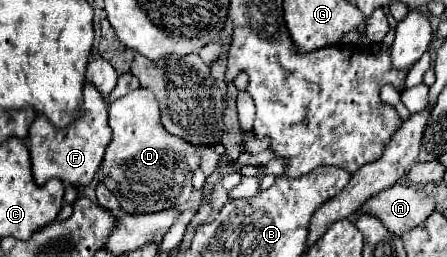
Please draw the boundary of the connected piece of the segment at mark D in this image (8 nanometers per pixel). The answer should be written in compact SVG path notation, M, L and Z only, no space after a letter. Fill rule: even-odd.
M137 88L109 104L109 126L113 140L107 146L101 174L103 184L117 196L121 210L129 214L159 212L189 200L191 176L199 166L199 152L163 128L157 100L149 90Z

